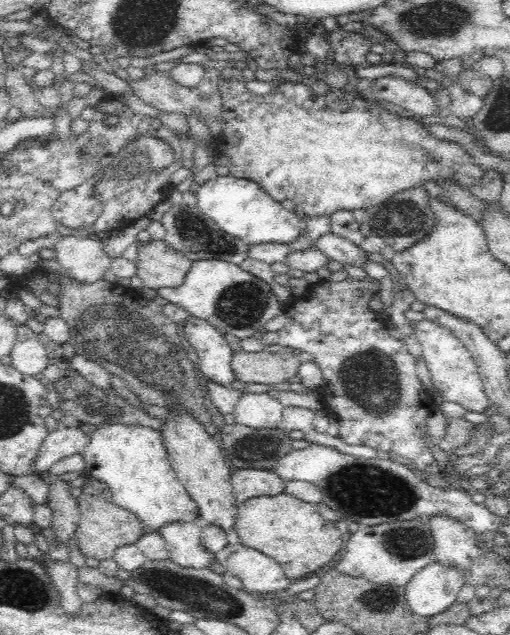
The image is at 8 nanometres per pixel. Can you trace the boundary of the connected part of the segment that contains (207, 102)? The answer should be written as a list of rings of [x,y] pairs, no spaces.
[[[208,67],[205,72],[205,77],[199,82],[199,85],[194,88],[188,88],[178,84],[172,77],[171,71],[156,71],[148,72],[142,78],[132,79],[126,78],[126,83],[130,85],[130,90],[138,96],[139,99],[146,104],[158,109],[168,115],[170,113],[182,113],[188,117],[194,111],[200,113],[204,119],[209,117],[221,117],[221,96],[219,93],[219,82],[221,79],[220,71]]]

